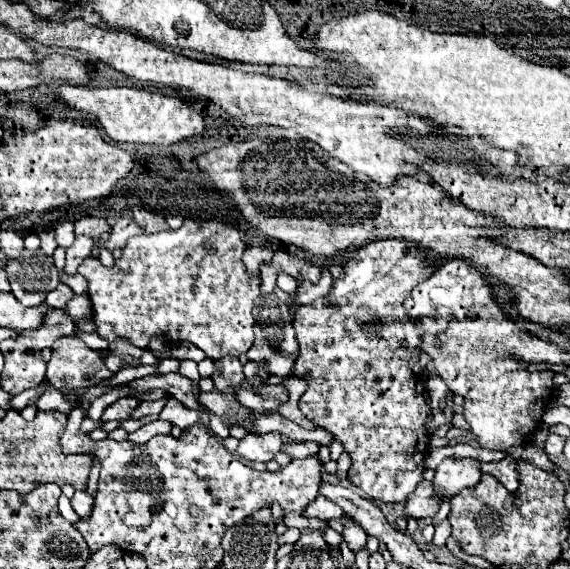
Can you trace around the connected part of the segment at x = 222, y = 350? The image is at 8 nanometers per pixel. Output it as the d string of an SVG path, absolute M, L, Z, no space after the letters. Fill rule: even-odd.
M185 220L179 230L131 238L113 268L105 268L97 258L85 258L79 266L79 274L89 282L89 298L93 302L93 322L97 332L107 342L121 336L139 348L147 348L151 336L165 336L173 342L191 342L213 360L229 354L245 354L253 346L253 308L259 296L259 276L247 274L241 262L243 250L245 242L233 226L215 220ZM205 240L213 242L215 252L207 252L203 248Z

